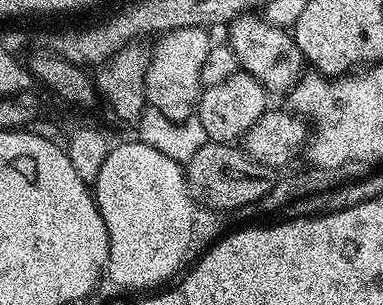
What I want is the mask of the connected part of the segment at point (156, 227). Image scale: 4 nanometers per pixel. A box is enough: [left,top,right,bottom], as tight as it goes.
[93,141,197,289]

